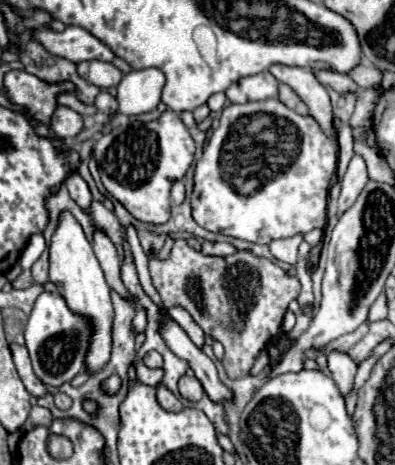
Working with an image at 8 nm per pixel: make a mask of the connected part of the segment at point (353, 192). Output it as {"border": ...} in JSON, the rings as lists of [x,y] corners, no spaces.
{"border":[[[356,156],[350,160],[348,164],[348,170],[342,178],[342,192],[340,192],[340,198],[336,202],[336,208],[338,208],[338,216],[342,216],[354,202],[356,198],[360,196],[364,184],[368,182],[368,172],[366,172],[366,164],[362,160],[362,156]]]}

